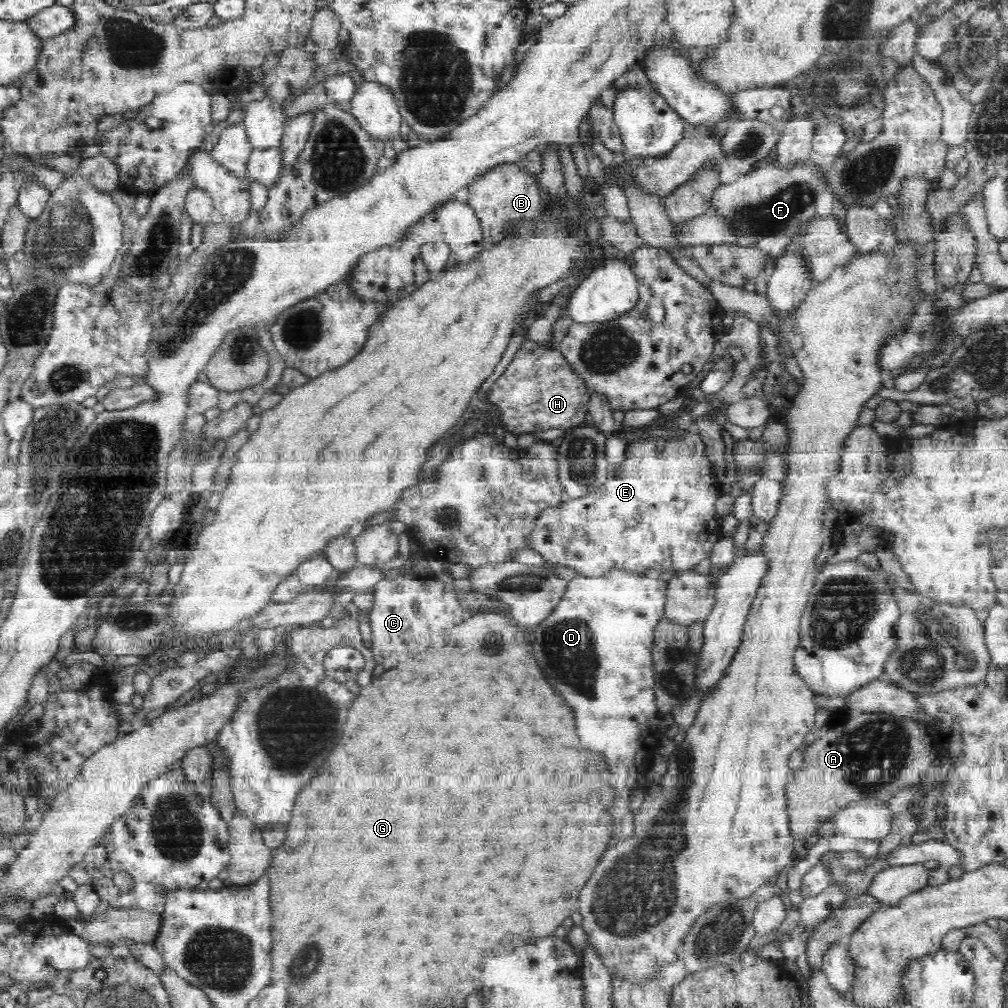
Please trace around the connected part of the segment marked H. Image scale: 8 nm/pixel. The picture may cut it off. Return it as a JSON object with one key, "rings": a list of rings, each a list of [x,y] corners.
{"rings":[[[525,338],[526,342],[518,348],[502,376],[492,382],[492,390],[488,396],[484,394],[484,402],[496,406],[500,412],[503,428],[515,435],[522,433],[536,434],[544,432],[550,428],[580,429],[590,425],[590,414],[588,413],[588,404],[591,392],[587,385],[587,379],[575,369],[575,366],[567,359],[563,351],[559,349],[549,349],[548,346],[540,344],[535,340]]]}

